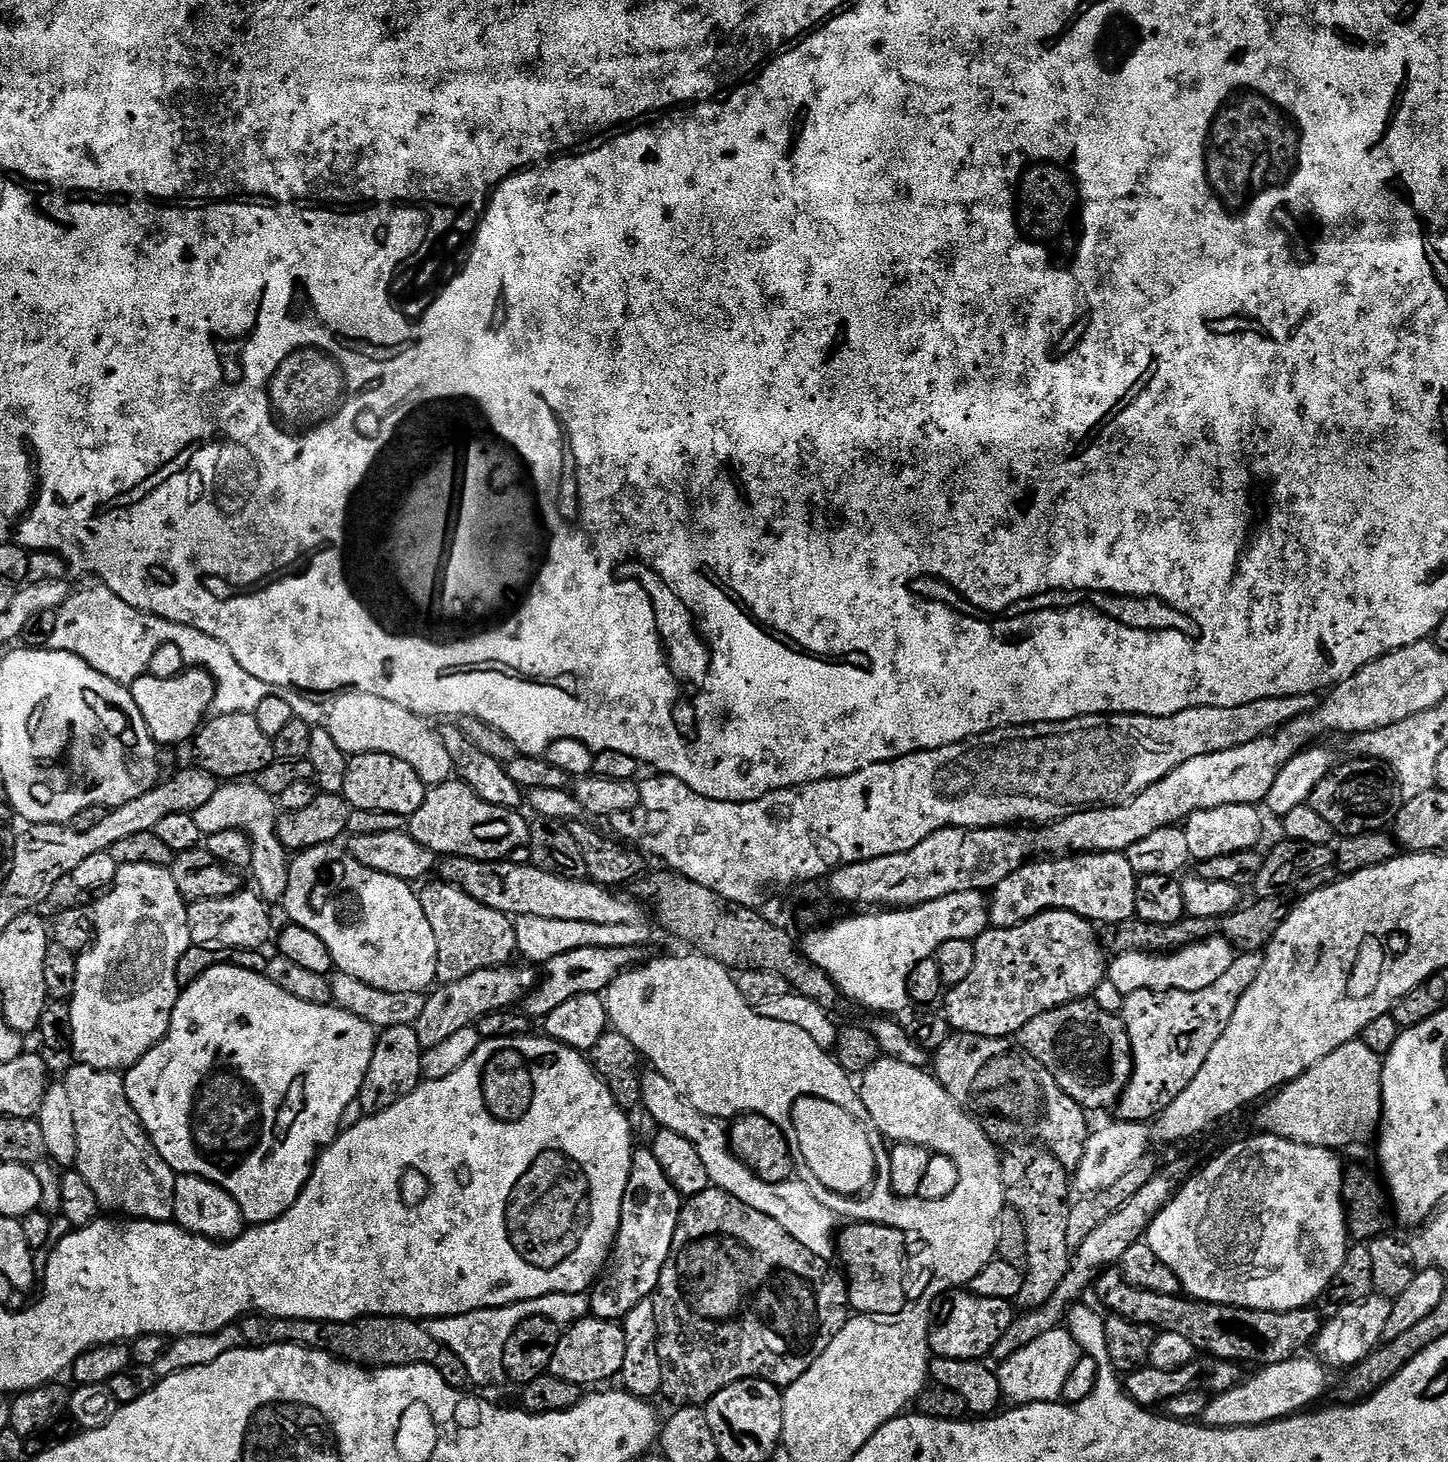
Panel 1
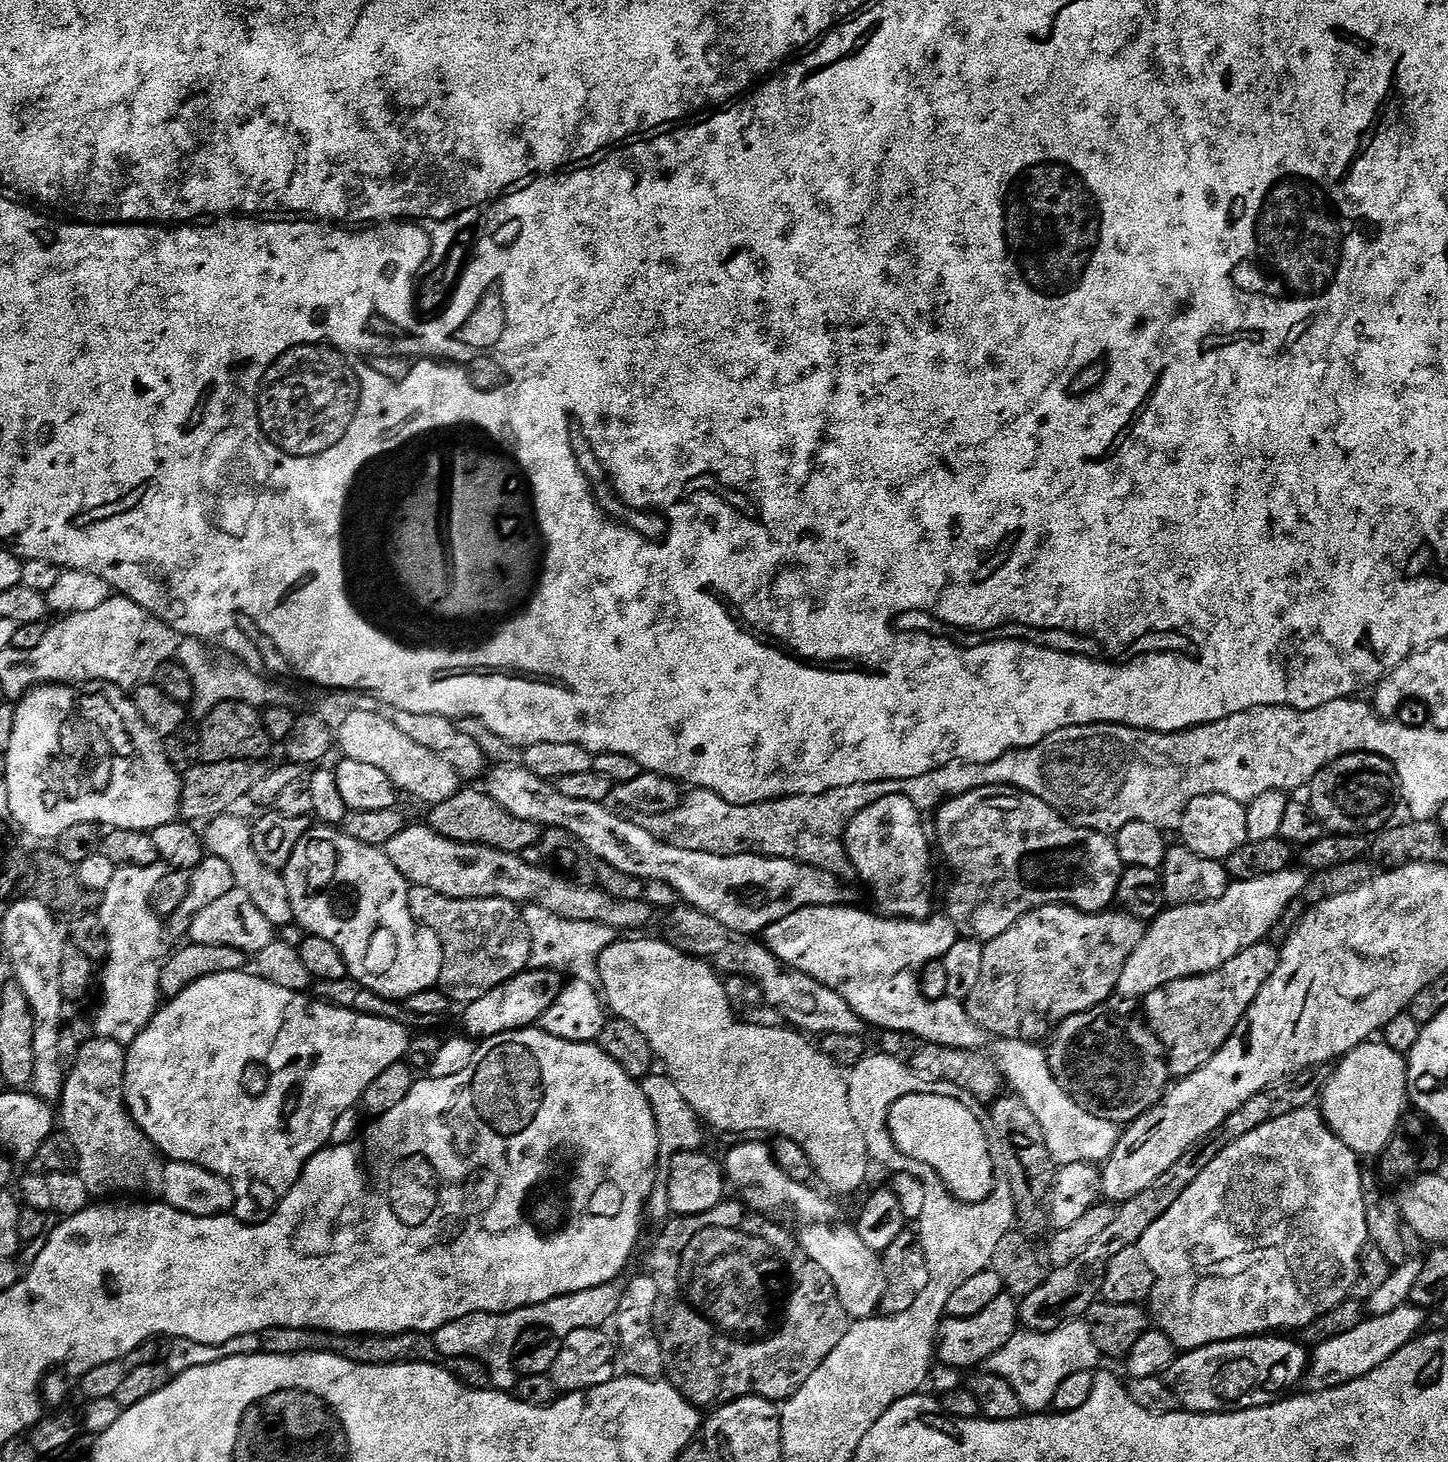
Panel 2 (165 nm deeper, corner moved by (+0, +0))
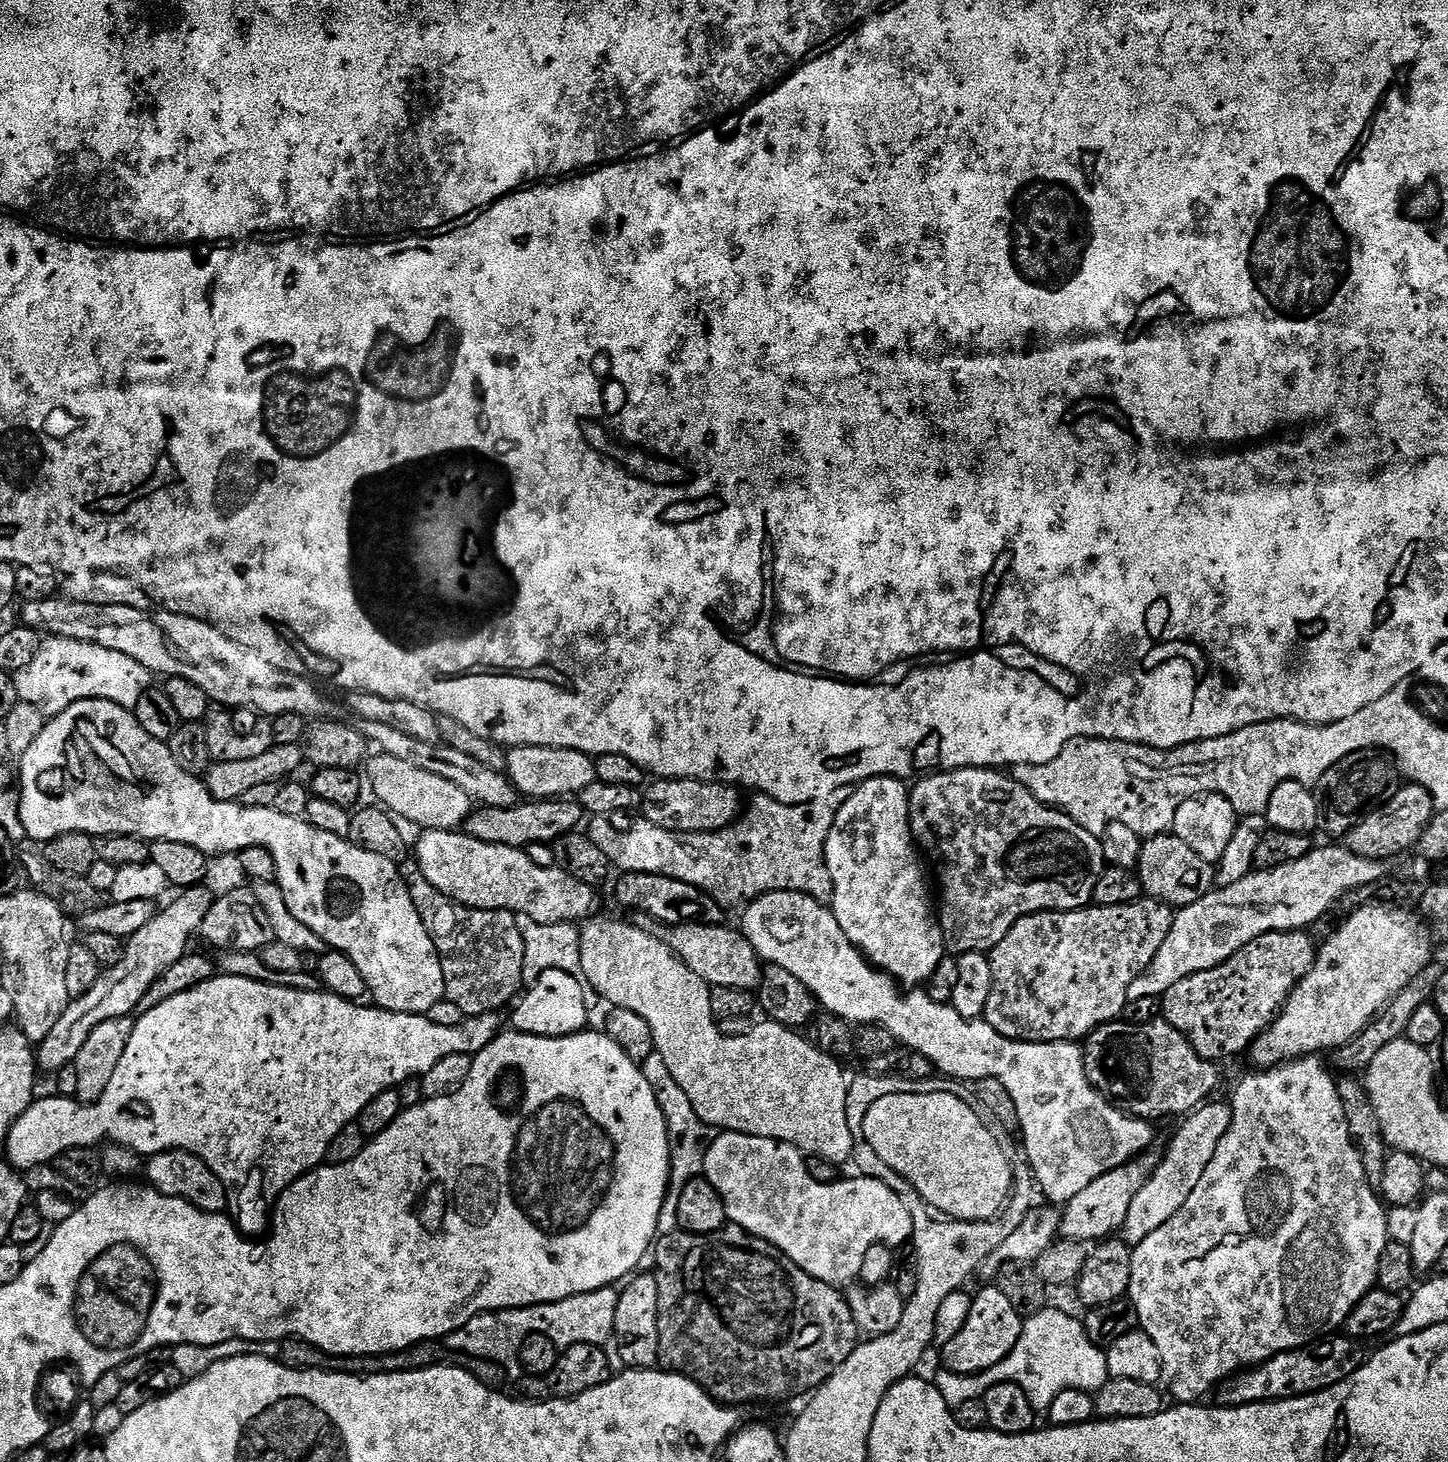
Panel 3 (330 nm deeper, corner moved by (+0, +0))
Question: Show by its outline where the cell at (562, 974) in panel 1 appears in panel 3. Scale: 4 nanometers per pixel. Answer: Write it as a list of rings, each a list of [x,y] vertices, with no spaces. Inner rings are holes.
[[[216,974],[211,980],[202,982],[201,985],[194,989],[186,990],[184,993],[178,994],[176,997],[170,998],[168,1001],[162,1002],[161,1005],[155,1006],[145,1017],[137,1019],[132,1026],[132,1033],[130,1038],[126,1042],[126,1051],[122,1054],[122,1058],[118,1061],[118,1067],[114,1070],[114,1078],[110,1078],[110,1086],[106,1086],[106,1090],[100,1097],[98,1097],[95,1102],[90,1104],[81,1104],[79,1100],[71,1096],[59,1096],[57,1094],[51,1094],[45,1098],[45,1100],[40,1100],[41,1098],[33,1099],[32,1105],[26,1110],[26,1114],[22,1114],[22,1118],[18,1118],[18,1122],[14,1122],[14,1126],[10,1130],[8,1135],[8,1146],[6,1149],[6,1160],[7,1163],[11,1164],[13,1168],[17,1170],[27,1170],[38,1166],[39,1164],[52,1164],[58,1158],[58,1154],[62,1154],[66,1150],[71,1148],[91,1148],[95,1149],[97,1146],[103,1145],[107,1142],[112,1146],[119,1146],[121,1148],[131,1148],[137,1156],[141,1158],[147,1158],[149,1156],[157,1156],[159,1152],[174,1152],[182,1151],[189,1152],[191,1156],[197,1156],[202,1163],[211,1170],[214,1175],[222,1182],[222,1186],[226,1190],[228,1195],[228,1206],[227,1211],[230,1213],[231,1219],[234,1221],[237,1229],[245,1237],[256,1238],[259,1232],[267,1233],[270,1228],[270,1213],[275,1209],[276,1202],[279,1200],[282,1193],[287,1190],[294,1182],[299,1178],[299,1176],[305,1176],[307,1172],[311,1172],[313,1168],[319,1168],[325,1163],[328,1151],[330,1150],[330,1142],[334,1142],[336,1135],[340,1133],[341,1130],[346,1127],[346,1125],[353,1123],[359,1117],[360,1111],[366,1106],[366,1102],[370,1102],[370,1098],[378,1098],[378,1094],[383,1092],[391,1092],[399,1088],[400,1085],[406,1084],[408,1080],[414,1080],[417,1078],[423,1078],[424,1075],[429,1072],[434,1066],[438,1066],[438,1062],[442,1062],[442,1058],[450,1058],[450,1054],[466,1054],[467,1056],[473,1057],[477,1052],[482,1051],[486,1046],[490,1046],[490,1042],[494,1042],[497,1036],[501,1035],[502,1027],[500,1028],[500,1018],[502,1018],[500,1012],[487,1012],[481,1016],[469,1016],[462,1021],[458,1026],[454,1027],[444,1027],[438,1026],[438,1022],[430,1022],[427,1015],[417,1014],[414,1012],[387,1012],[384,1008],[377,1008],[375,1006],[369,1006],[369,1008],[363,1008],[365,1005],[360,1002],[353,1002],[350,1000],[343,1000],[342,997],[336,996],[333,992],[327,990],[319,990],[320,992],[303,992],[300,988],[292,988],[293,986],[266,986],[262,982],[254,982],[253,980],[247,980],[246,978],[234,978],[233,976],[225,976],[223,974]]]

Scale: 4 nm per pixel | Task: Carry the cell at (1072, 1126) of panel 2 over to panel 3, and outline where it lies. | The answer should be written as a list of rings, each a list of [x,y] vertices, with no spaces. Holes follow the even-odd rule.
[[[766,892],[762,896],[757,896],[755,900],[747,905],[748,908],[744,912],[744,925],[742,931],[744,937],[750,942],[750,946],[754,946],[754,950],[759,954],[761,961],[765,965],[773,964],[774,966],[782,966],[782,970],[790,970],[790,974],[794,974],[794,978],[798,978],[798,982],[802,982],[802,986],[806,986],[812,995],[815,996],[817,1005],[825,1013],[837,1016],[848,1021],[849,1024],[855,1026],[857,1024],[881,1024],[886,1030],[890,1030],[890,1034],[896,1040],[897,1045],[910,1049],[912,1052],[924,1056],[932,1063],[933,1069],[941,1077],[951,1078],[954,1081],[971,1082],[981,1080],[982,1078],[998,1078],[1006,1086],[1006,1090],[1010,1094],[1010,1098],[1016,1104],[1016,1124],[1020,1132],[1024,1135],[1024,1152],[1026,1161],[1032,1168],[1032,1174],[1035,1177],[1035,1183],[1038,1185],[1039,1191],[1044,1191],[1045,1201],[1051,1202],[1056,1206],[1063,1206],[1074,1198],[1074,1194],[1086,1190],[1086,1186],[1090,1186],[1090,1182],[1094,1182],[1098,1178],[1102,1178],[1102,1174],[1106,1174],[1115,1168],[1121,1168],[1122,1165],[1129,1163],[1133,1158],[1139,1157],[1141,1154],[1147,1153],[1148,1148],[1152,1144],[1152,1128],[1153,1125],[1149,1121],[1133,1118],[1127,1111],[1121,1110],[1108,1097],[1096,1091],[1096,1087],[1086,1078],[1086,1070],[1084,1069],[1084,1053],[1081,1045],[1076,1042],[1063,1040],[1062,1042],[1054,1042],[1053,1044],[1023,1044],[1020,1040],[1007,1040],[1002,1034],[998,1034],[998,1030],[994,1030],[994,1026],[990,1026],[987,1020],[981,1018],[978,1020],[967,1020],[958,1014],[958,1010],[954,1010],[951,1004],[935,1004],[930,999],[927,991],[912,990],[908,997],[903,1000],[900,996],[892,996],[892,988],[894,989],[894,981],[892,977],[886,973],[872,967],[865,960],[864,955],[848,941],[846,934],[842,934],[842,926],[838,926],[838,918],[834,918],[831,907],[822,905],[816,901],[815,895],[806,892]]]

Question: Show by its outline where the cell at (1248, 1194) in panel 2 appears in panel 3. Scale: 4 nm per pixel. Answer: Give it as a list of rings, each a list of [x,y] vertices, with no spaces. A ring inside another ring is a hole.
[[[1319,1055],[1302,1056],[1298,1060],[1278,1064],[1275,1068],[1256,1070],[1253,1071],[1253,1076],[1246,1077],[1237,1086],[1236,1093],[1230,1099],[1232,1121],[1228,1132],[1218,1142],[1218,1150],[1214,1150],[1214,1158],[1210,1158],[1206,1174],[1202,1174],[1198,1186],[1194,1186],[1190,1198],[1186,1198],[1186,1206],[1182,1206],[1182,1210],[1178,1210],[1178,1214],[1174,1214],[1174,1218],[1170,1218],[1166,1226],[1158,1226],[1158,1230],[1154,1230],[1150,1238],[1142,1238],[1142,1242],[1132,1248],[1127,1299],[1136,1311],[1139,1331],[1146,1333],[1150,1342],[1154,1342],[1154,1346],[1158,1348],[1160,1379],[1167,1395],[1171,1399],[1173,1396],[1177,1405],[1203,1401],[1200,1399],[1208,1391],[1209,1395],[1237,1372],[1256,1368],[1283,1352],[1309,1347],[1317,1340],[1343,1329],[1350,1310],[1358,1306],[1367,1292],[1377,1287],[1378,1262],[1390,1242],[1390,1216],[1389,1213],[1384,1213],[1386,1208],[1377,1189],[1366,1178],[1356,1141],[1352,1138],[1350,1126],[1346,1126],[1346,1112],[1336,1089],[1337,1081],[1332,1080],[1333,1073],[1326,1064],[1324,1069],[1320,1059]]]

